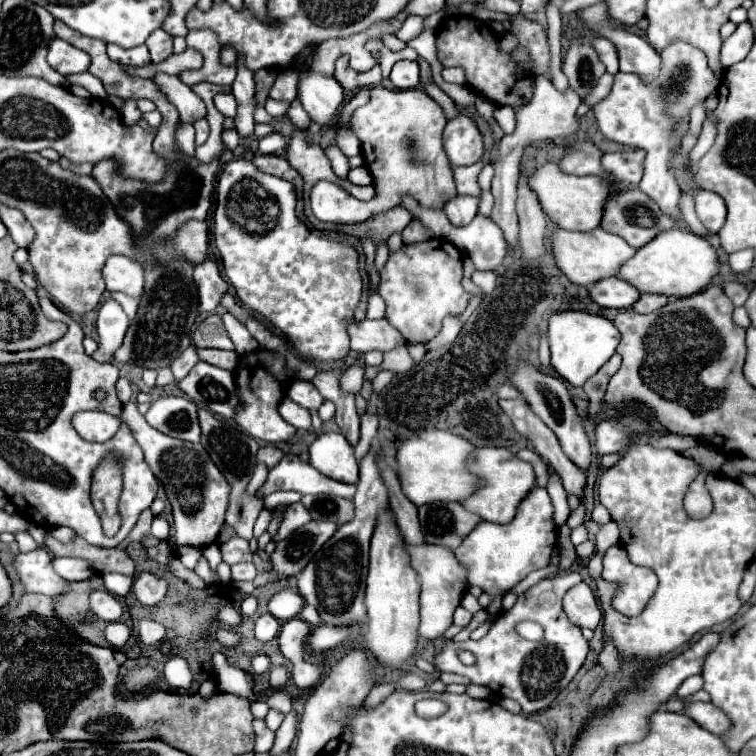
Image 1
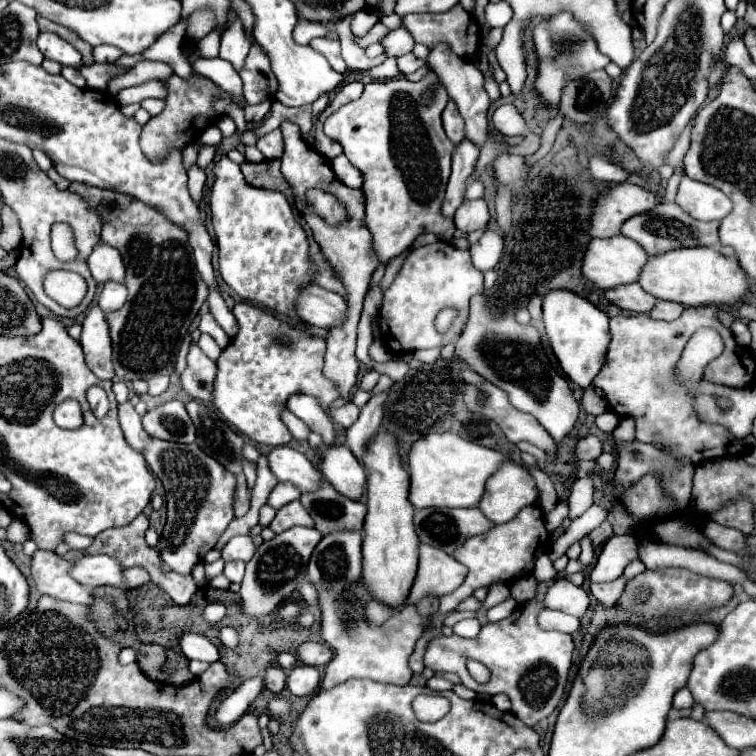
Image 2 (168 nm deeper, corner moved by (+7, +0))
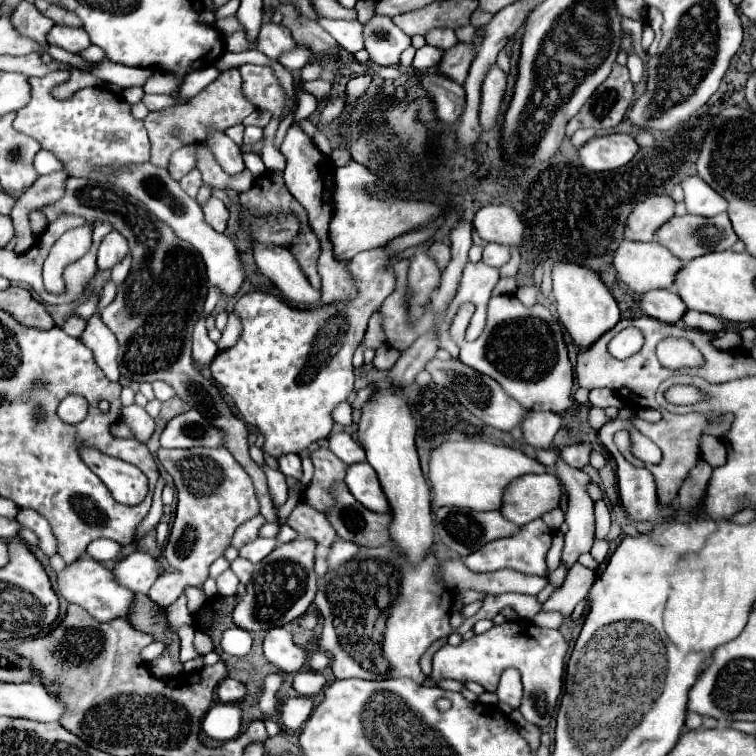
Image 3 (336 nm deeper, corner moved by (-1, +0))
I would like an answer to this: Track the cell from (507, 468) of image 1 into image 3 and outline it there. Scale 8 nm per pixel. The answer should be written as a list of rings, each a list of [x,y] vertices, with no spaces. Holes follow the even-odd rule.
[[[552,473],[524,475],[506,491],[502,515],[516,525],[526,525],[560,507],[562,483]]]

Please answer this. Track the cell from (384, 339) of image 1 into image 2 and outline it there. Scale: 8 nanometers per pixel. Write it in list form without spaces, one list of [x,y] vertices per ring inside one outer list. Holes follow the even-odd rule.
[[[318,287],[318,289],[310,289],[310,293],[302,297],[302,305],[298,305],[298,313],[302,313],[302,319],[308,321],[310,325],[330,331],[346,323],[348,305],[338,293]]]

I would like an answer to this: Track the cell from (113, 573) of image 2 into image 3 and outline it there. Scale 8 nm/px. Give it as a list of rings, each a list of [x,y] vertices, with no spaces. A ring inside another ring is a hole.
[[[136,551],[126,559],[118,561],[114,567],[114,577],[122,581],[122,585],[130,585],[134,593],[148,593],[152,583],[160,577],[160,561],[150,553]]]

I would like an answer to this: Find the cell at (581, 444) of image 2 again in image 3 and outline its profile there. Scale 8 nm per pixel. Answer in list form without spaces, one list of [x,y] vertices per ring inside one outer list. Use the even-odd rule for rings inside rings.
[[[574,443],[574,445],[568,445],[560,451],[560,459],[570,465],[570,467],[576,467],[576,469],[584,469],[588,465],[588,457],[592,453],[592,447],[590,443]]]

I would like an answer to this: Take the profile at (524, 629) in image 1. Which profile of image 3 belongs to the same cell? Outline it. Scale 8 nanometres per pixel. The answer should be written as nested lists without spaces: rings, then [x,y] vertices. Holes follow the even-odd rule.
[[[540,611],[536,613],[536,617],[532,617],[532,623],[538,625],[538,627],[558,629],[562,625],[564,617],[560,613],[546,613],[546,611]]]

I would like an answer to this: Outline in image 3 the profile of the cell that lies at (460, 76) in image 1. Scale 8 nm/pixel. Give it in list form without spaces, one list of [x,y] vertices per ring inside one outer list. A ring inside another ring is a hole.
[[[430,29],[426,33],[426,43],[448,51],[450,47],[454,47],[458,43],[458,39],[456,39],[456,35],[454,35],[452,29]]]

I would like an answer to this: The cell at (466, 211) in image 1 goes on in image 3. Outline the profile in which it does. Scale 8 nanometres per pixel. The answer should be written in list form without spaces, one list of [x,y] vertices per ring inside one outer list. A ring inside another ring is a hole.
[[[486,205],[474,217],[474,227],[478,235],[488,243],[522,247],[524,223],[518,213],[508,205]]]

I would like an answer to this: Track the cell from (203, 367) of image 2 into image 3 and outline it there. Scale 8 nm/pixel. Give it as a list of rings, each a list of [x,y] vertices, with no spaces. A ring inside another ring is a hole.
[[[202,313],[198,323],[196,323],[196,327],[194,327],[194,335],[192,335],[192,357],[200,365],[208,365],[216,357],[216,353],[218,353],[216,343],[210,341],[210,337],[206,333],[204,321],[206,321],[206,317]]]

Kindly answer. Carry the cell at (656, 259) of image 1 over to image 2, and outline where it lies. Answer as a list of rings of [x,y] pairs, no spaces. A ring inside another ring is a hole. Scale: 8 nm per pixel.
[[[680,247],[680,249],[670,249],[666,253],[658,253],[658,255],[650,257],[646,261],[646,265],[642,267],[638,283],[646,293],[654,295],[656,299],[676,301],[676,303],[680,303],[684,307],[694,307],[694,305],[734,305],[748,291],[746,273],[742,273],[736,257],[726,259],[714,247]]]

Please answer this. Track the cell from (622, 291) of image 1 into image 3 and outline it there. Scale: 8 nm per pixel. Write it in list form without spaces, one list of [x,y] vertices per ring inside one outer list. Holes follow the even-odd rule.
[[[656,289],[654,293],[642,295],[642,309],[648,317],[654,317],[662,323],[678,323],[688,307],[672,289]]]

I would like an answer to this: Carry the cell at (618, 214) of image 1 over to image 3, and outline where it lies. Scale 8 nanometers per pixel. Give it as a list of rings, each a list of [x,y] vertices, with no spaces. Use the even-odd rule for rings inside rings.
[[[720,213],[712,219],[698,217],[698,215],[682,215],[682,217],[676,215],[676,217],[670,219],[670,223],[666,223],[662,229],[658,229],[654,239],[660,245],[664,245],[666,249],[670,249],[676,257],[682,257],[682,261],[690,261],[690,259],[706,255],[706,253],[732,249],[732,245],[738,241],[738,235],[734,233],[726,213]]]

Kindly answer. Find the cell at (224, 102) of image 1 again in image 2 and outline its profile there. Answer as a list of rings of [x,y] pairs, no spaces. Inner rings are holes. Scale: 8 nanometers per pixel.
[[[218,117],[216,127],[222,131],[224,137],[230,137],[236,131],[236,123],[232,121],[232,117]]]

